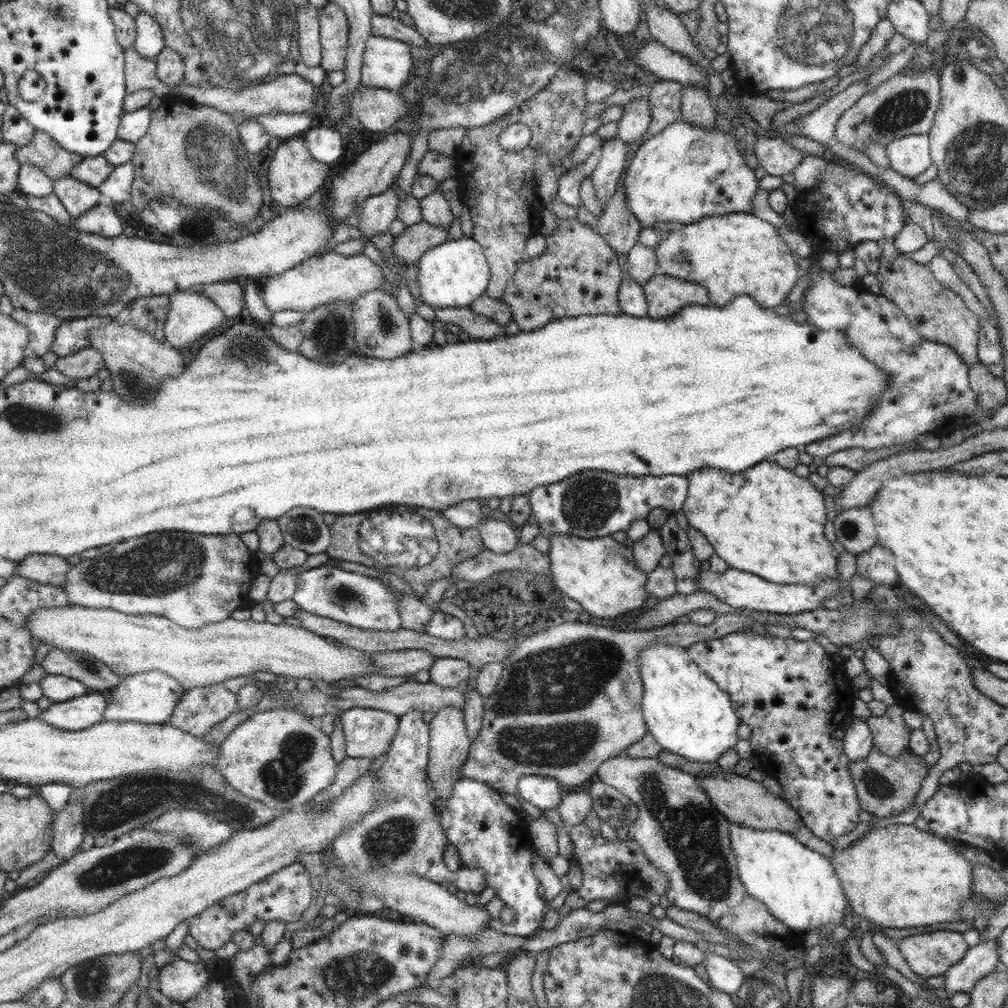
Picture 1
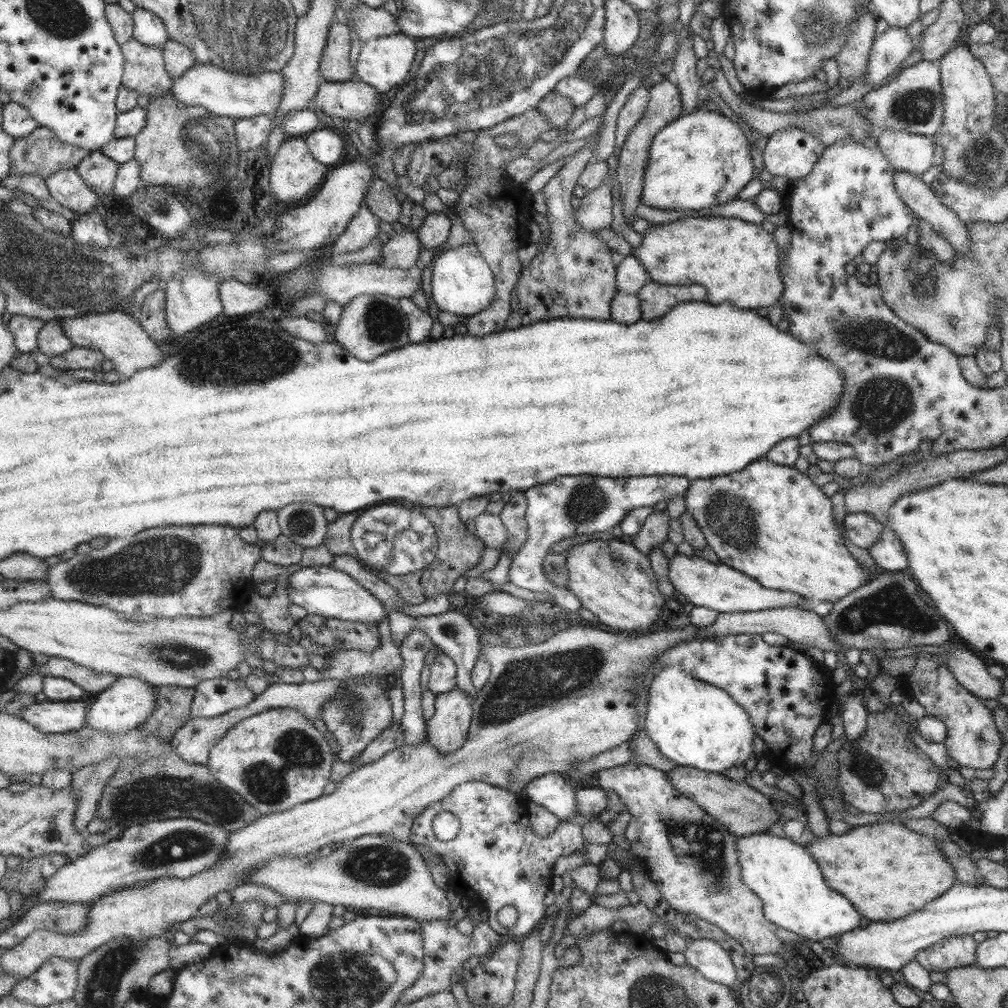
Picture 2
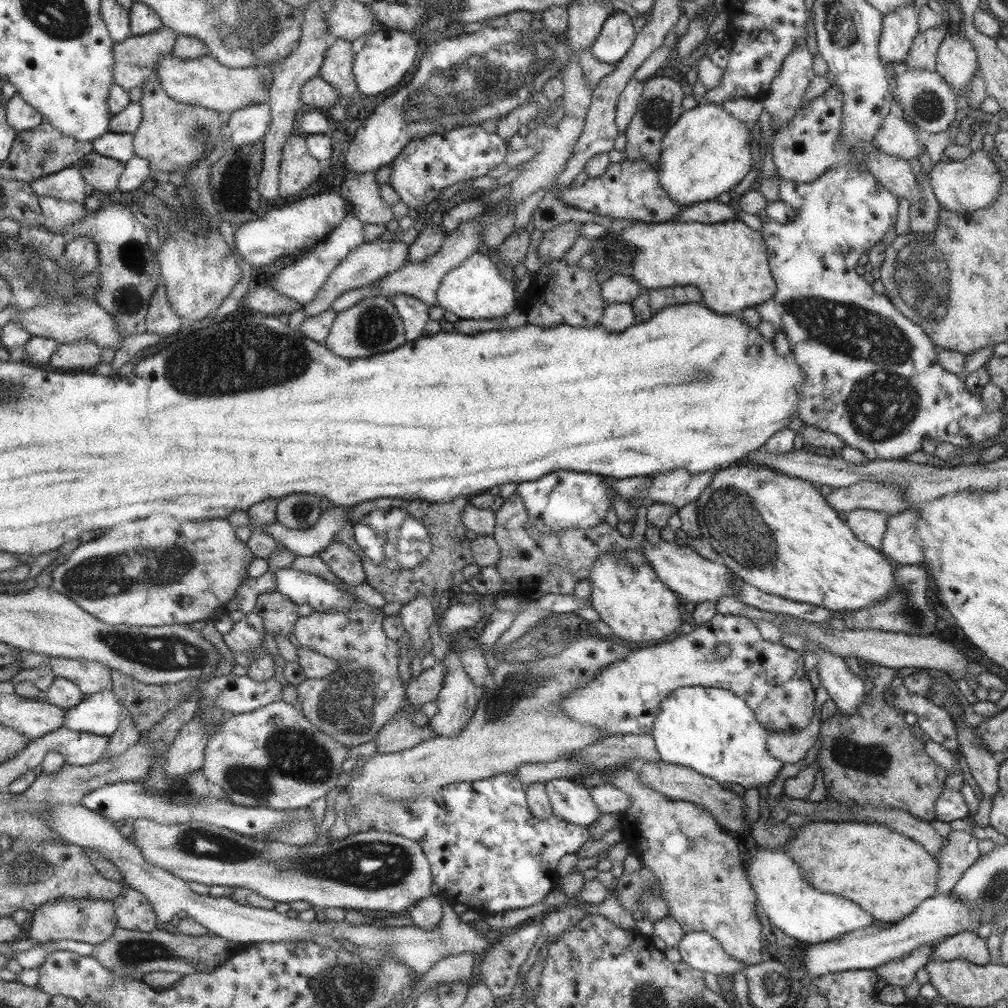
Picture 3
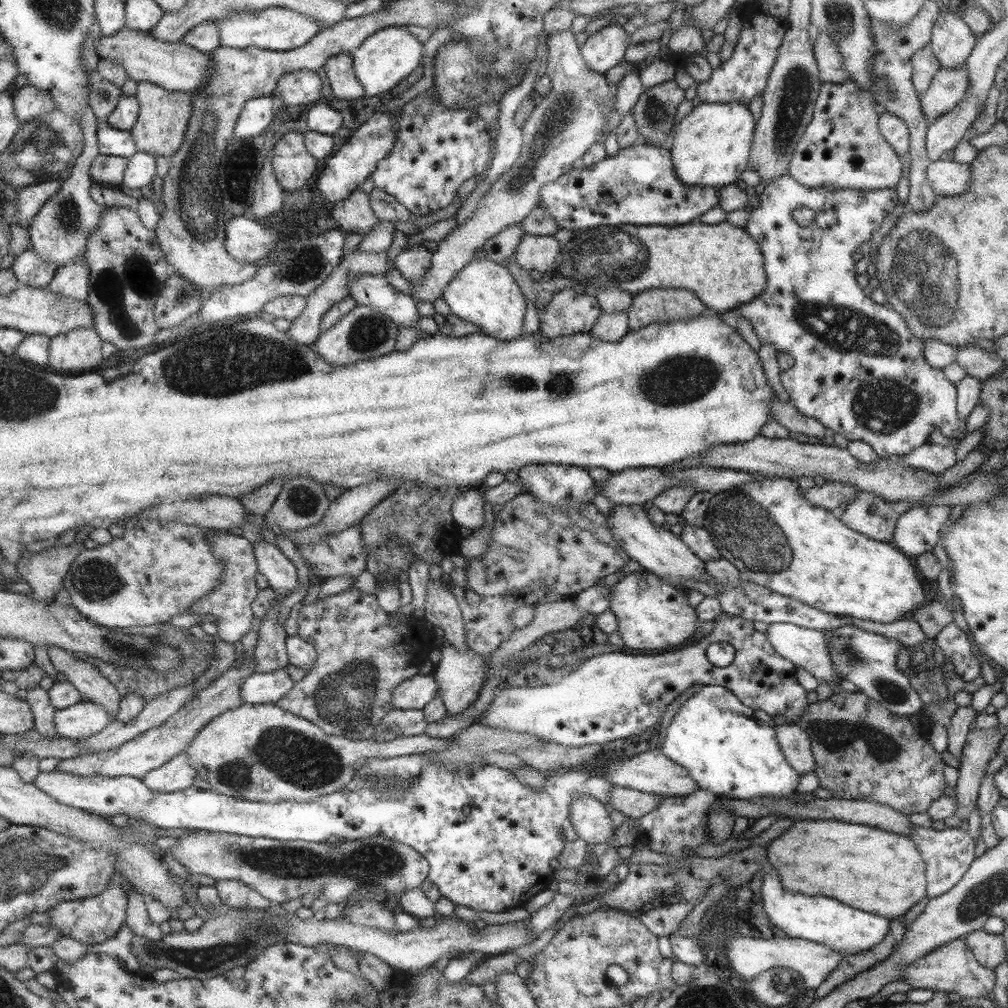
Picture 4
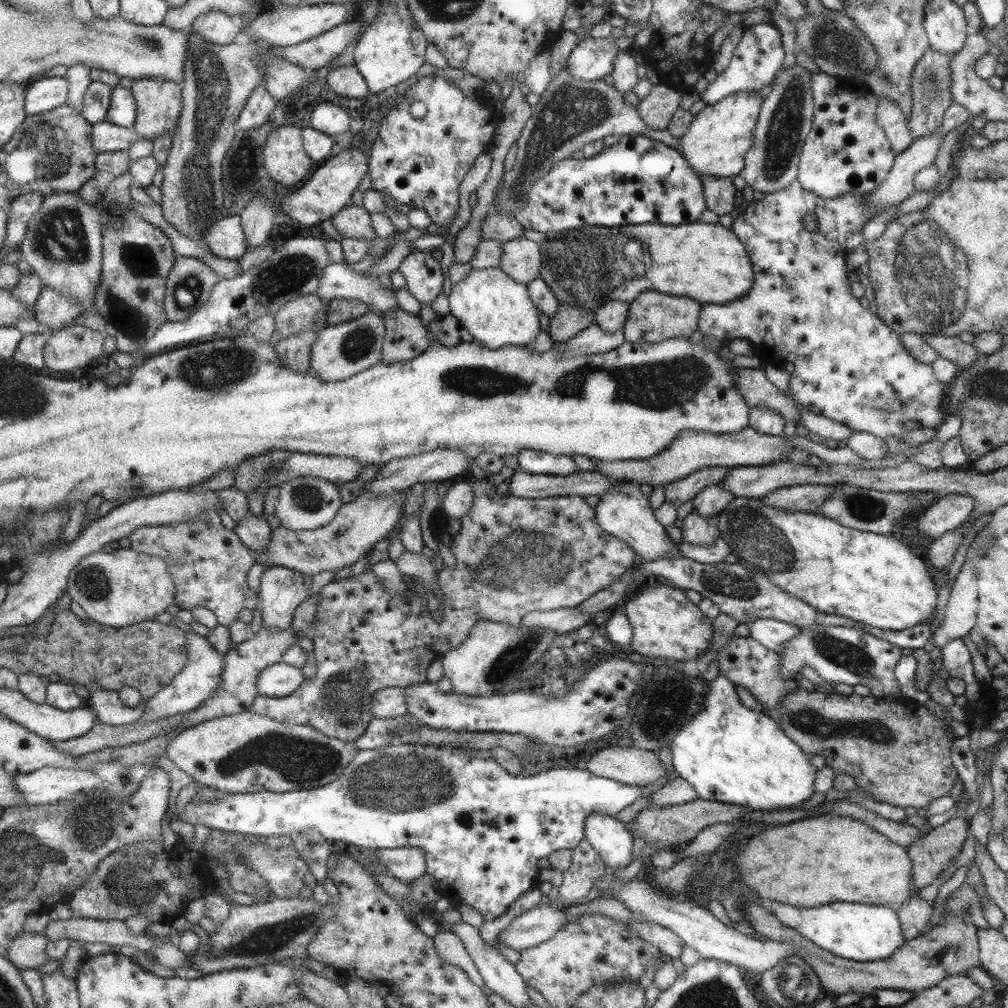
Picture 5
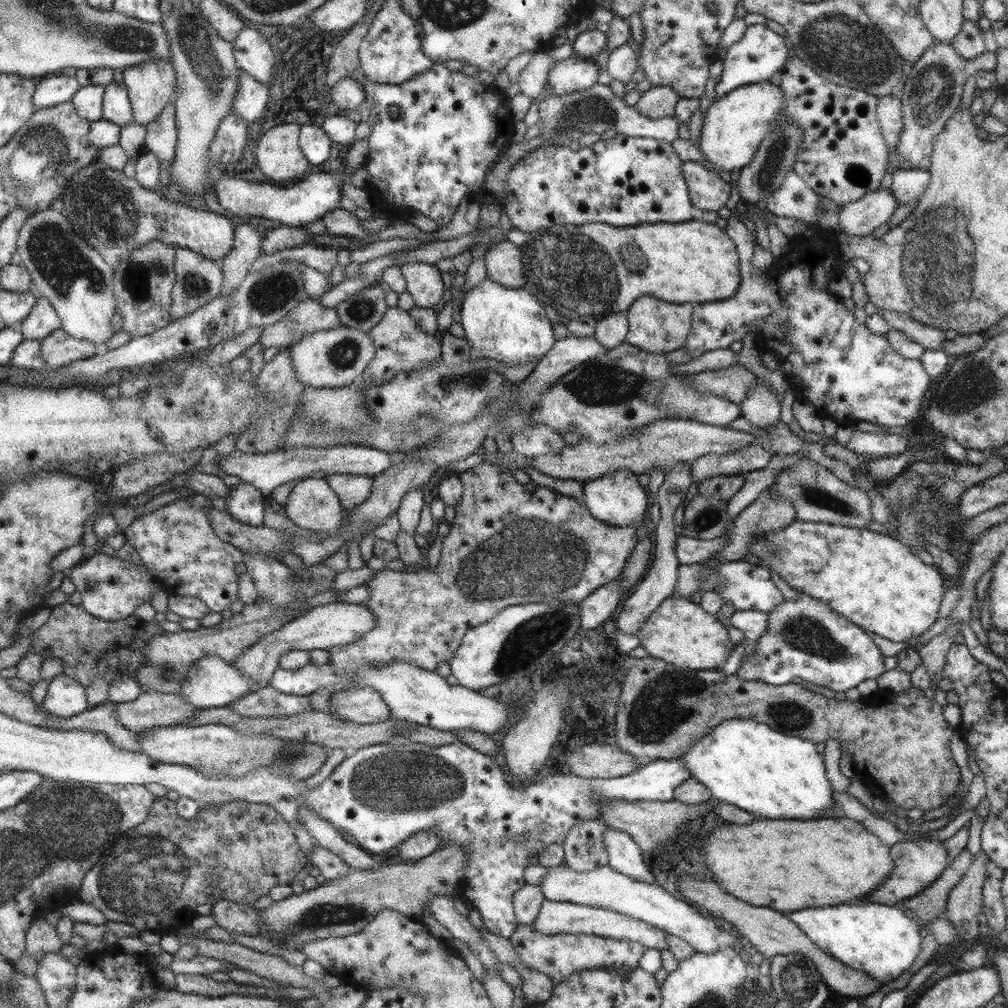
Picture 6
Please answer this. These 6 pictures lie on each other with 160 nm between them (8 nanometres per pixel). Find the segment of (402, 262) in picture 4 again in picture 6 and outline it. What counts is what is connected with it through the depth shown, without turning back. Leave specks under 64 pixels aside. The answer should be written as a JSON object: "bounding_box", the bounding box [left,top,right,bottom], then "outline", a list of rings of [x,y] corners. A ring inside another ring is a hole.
{"bounding_box":[398,262,443,308],"outline":[[[408,262],[398,268],[406,283],[406,291],[419,308],[431,308],[441,300],[443,284],[441,272],[435,265],[425,262]]]}

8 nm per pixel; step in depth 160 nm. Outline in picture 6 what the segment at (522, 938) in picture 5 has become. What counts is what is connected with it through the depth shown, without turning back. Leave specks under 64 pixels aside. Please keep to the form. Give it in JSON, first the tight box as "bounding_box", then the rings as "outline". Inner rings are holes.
{"bounding_box":[532,900,667,949],"outline":[[[543,900],[538,917],[532,922],[535,930],[544,935],[552,934],[585,934],[599,935],[601,938],[625,939],[642,943],[647,949],[667,949],[665,932],[654,926],[647,925],[624,914],[603,908],[579,906],[577,904],[550,902]]]}

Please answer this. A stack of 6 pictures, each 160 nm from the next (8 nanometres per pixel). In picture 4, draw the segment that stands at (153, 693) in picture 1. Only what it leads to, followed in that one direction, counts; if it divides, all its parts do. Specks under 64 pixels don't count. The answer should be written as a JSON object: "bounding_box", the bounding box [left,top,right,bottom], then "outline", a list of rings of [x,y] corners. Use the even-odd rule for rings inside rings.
{"bounding_box":[56,700,112,740],"outline":[[[83,700],[79,704],[57,709],[56,731],[59,737],[81,740],[99,734],[112,722],[109,713],[95,702]]]}

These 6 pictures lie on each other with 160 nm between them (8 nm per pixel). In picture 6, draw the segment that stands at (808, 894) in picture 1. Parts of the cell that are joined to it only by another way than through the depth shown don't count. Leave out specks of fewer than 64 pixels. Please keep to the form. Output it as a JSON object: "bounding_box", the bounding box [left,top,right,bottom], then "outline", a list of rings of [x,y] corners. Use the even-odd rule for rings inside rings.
{"bounding_box":[789,902,921,985],"outline":[[[845,902],[789,914],[789,919],[825,954],[853,970],[866,972],[881,985],[899,978],[921,950],[921,936],[915,922],[892,906],[879,903]]]}

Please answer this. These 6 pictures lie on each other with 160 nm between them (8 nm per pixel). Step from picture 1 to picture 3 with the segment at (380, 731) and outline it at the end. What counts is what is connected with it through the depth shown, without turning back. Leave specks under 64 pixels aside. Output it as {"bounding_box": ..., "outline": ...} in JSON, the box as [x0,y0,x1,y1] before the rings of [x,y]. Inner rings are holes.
{"bounding_box":[293,601,404,748],"outline":[[[355,601],[350,608],[351,610],[311,612],[309,616],[298,616],[293,634],[299,645],[316,651],[335,661],[337,665],[329,676],[306,678],[296,686],[295,694],[299,700],[299,708],[313,726],[318,727],[326,735],[331,735],[340,745],[349,748],[374,740],[377,732],[387,722],[387,718],[401,706],[404,695],[403,682],[399,678],[397,666],[393,666],[393,642],[381,630],[383,612],[380,608],[373,608],[359,601]]]}

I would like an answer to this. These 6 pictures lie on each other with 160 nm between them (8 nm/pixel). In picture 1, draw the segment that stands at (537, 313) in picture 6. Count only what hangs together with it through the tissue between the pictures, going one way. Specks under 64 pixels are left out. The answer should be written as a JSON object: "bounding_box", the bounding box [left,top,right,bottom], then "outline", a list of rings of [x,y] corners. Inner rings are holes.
{"bounding_box":[417,237,490,308],"outline":[[[471,237],[443,241],[422,253],[418,260],[417,288],[419,300],[434,308],[468,308],[475,298],[485,292],[490,270],[487,270],[485,254],[481,254],[479,243]]]}

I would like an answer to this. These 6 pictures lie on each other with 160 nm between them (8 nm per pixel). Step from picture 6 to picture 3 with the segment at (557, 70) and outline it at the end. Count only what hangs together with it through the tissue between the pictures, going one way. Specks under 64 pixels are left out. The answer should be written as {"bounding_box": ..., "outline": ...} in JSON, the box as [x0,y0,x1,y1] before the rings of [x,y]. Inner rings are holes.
{"bounding_box":[591,12,638,63],"outline":[[[614,12],[606,18],[602,30],[593,45],[591,54],[607,63],[617,63],[626,56],[638,31],[633,28],[633,20],[624,12]]]}

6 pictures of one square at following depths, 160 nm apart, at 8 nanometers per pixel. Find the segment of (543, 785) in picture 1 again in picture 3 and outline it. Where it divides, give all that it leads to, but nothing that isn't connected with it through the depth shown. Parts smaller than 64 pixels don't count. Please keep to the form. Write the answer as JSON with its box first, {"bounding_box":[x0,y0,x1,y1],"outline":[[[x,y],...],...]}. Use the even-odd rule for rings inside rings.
{"bounding_box":[544,779,599,826],"outline":[[[553,779],[544,783],[544,787],[552,806],[552,813],[565,822],[571,822],[572,825],[589,826],[599,818],[599,809],[591,798],[590,789],[582,784],[574,783],[569,779]]]}

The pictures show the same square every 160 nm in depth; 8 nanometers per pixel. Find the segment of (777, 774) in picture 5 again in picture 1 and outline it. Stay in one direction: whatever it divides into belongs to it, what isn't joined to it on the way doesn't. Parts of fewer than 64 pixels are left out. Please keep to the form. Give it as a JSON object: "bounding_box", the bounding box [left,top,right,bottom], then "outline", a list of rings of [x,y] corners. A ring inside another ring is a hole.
{"bounding_box":[638,644,739,763],"outline":[[[667,644],[651,645],[651,647],[647,647],[647,649],[643,649],[643,651],[639,653],[638,662],[641,670],[642,690],[645,692],[642,696],[642,717],[645,719],[647,732],[651,733],[651,736],[655,739],[657,744],[660,744],[660,746],[669,753],[677,754],[677,756],[697,763],[716,763],[722,754],[725,754],[729,748],[735,746],[735,742],[737,742],[735,732],[737,732],[737,724],[739,724],[738,714],[733,712],[733,708],[731,708],[732,703],[726,692],[722,691],[721,688],[715,684],[714,680],[711,680],[710,676],[707,676],[705,671],[695,664],[694,660],[691,660],[688,648],[669,646]]]}

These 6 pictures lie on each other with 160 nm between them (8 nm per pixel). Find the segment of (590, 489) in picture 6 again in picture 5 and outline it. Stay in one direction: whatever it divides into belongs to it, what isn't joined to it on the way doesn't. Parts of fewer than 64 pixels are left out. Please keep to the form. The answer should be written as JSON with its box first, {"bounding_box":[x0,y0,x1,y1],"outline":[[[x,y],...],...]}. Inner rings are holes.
{"bounding_box":[594,481,679,561],"outline":[[[634,481],[619,483],[616,487],[601,493],[594,506],[594,515],[603,532],[622,539],[631,547],[634,554],[638,554],[645,561],[679,556],[678,545],[667,537],[665,529],[653,518],[653,510],[649,508],[647,498],[639,492],[639,486]]]}

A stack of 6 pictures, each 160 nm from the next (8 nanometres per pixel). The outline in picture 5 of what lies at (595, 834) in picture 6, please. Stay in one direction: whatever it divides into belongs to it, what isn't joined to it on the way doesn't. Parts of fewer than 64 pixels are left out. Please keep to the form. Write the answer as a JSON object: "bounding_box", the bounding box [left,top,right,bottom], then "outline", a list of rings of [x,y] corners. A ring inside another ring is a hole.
{"bounding_box":[554,836,605,907],"outline":[[[585,836],[572,848],[569,866],[562,870],[562,883],[558,886],[558,898],[554,907],[575,904],[583,896],[590,896],[590,888],[599,876],[605,875],[604,862],[587,842]]]}

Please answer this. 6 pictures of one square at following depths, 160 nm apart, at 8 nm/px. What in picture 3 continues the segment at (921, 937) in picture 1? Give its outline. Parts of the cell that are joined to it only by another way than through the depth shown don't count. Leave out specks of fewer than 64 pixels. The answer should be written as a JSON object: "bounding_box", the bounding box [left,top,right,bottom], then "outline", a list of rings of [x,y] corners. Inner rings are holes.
{"bounding_box":[928,930,989,966],"outline":[[[964,930],[950,937],[943,938],[943,940],[936,943],[932,949],[928,962],[935,959],[936,961],[954,961],[956,958],[967,960],[971,964],[983,966],[989,964],[989,952],[987,952],[987,945],[985,939],[982,939],[973,930]]]}

